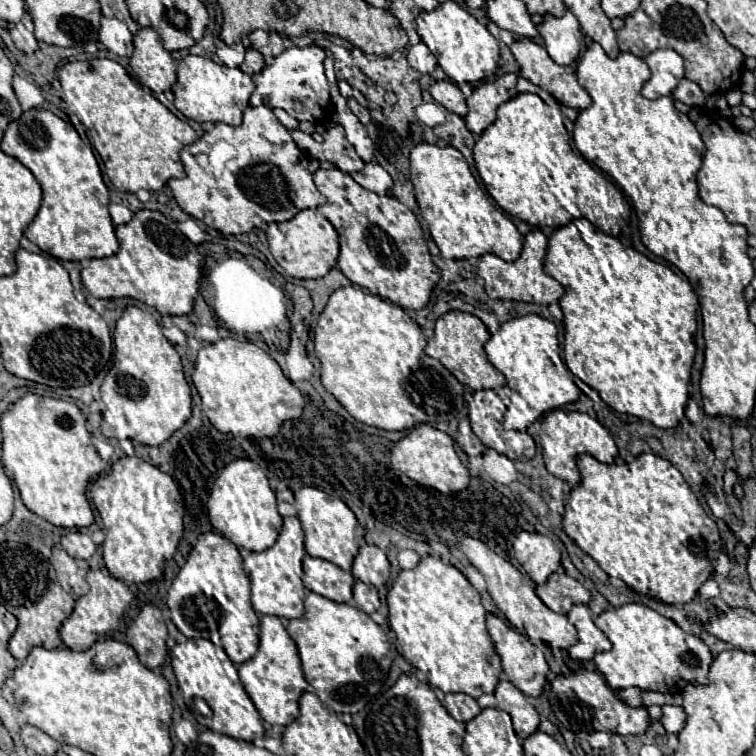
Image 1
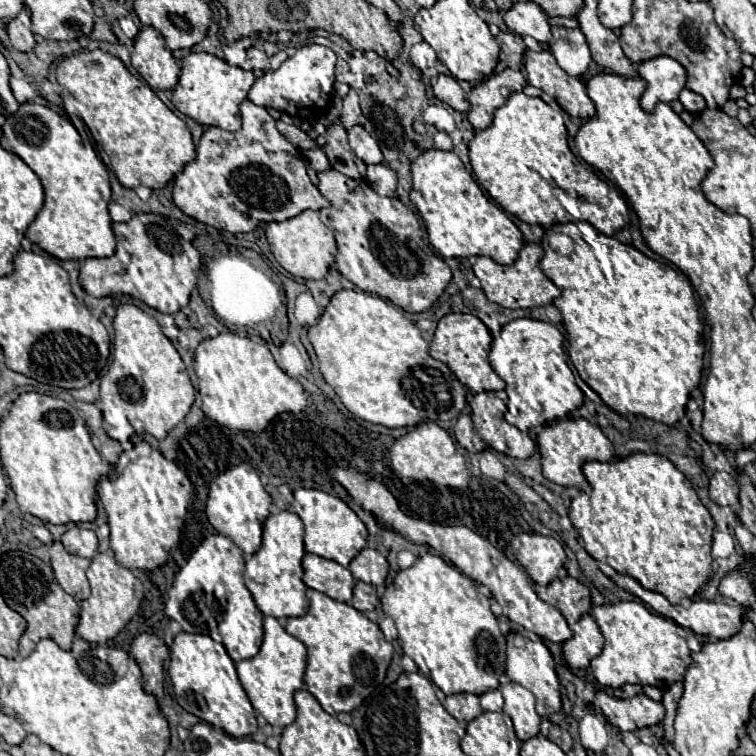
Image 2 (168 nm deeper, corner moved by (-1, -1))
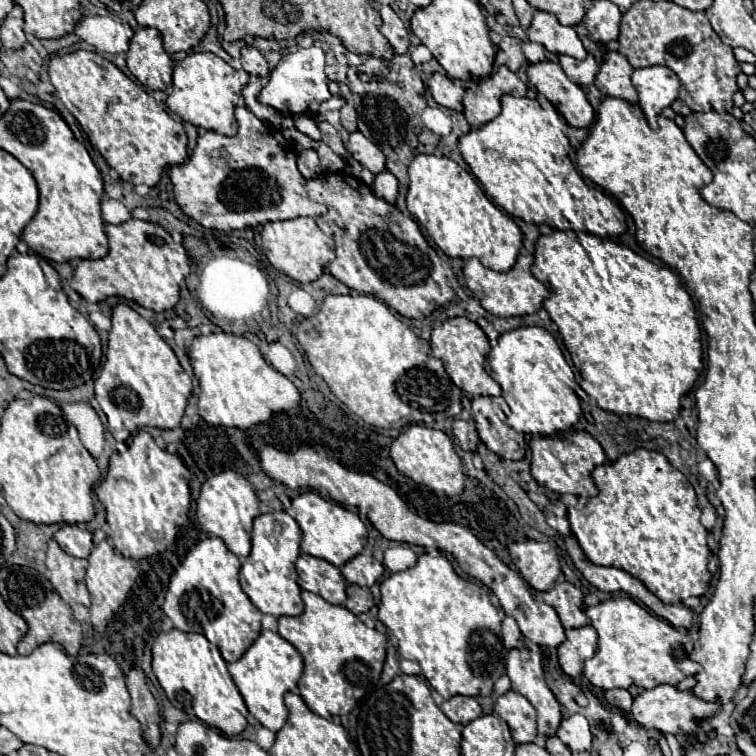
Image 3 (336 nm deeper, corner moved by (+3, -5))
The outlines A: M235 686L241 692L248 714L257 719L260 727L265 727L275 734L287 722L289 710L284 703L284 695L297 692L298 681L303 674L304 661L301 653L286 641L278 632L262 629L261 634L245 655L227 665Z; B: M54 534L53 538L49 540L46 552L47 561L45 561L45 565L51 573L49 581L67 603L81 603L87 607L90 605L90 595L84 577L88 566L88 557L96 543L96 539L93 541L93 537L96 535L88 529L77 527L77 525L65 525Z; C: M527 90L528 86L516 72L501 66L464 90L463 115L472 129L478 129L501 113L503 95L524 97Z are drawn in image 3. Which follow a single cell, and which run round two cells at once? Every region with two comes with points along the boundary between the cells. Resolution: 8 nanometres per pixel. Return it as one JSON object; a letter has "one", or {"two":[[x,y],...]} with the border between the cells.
{"A":"one","B":{"two":[[52,539],[68,554],[87,560]]},"C":"one"}

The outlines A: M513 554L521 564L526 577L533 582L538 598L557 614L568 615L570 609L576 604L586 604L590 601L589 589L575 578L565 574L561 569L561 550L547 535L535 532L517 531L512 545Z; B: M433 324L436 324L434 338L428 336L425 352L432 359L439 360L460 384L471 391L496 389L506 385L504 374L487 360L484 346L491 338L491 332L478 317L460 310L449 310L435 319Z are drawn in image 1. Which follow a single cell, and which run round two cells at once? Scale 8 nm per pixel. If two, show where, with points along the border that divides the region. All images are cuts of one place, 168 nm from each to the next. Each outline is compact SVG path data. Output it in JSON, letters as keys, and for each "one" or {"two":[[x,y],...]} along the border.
{"A":{"two":[[560,569],[554,571],[543,582],[534,585]]},"B":"one"}

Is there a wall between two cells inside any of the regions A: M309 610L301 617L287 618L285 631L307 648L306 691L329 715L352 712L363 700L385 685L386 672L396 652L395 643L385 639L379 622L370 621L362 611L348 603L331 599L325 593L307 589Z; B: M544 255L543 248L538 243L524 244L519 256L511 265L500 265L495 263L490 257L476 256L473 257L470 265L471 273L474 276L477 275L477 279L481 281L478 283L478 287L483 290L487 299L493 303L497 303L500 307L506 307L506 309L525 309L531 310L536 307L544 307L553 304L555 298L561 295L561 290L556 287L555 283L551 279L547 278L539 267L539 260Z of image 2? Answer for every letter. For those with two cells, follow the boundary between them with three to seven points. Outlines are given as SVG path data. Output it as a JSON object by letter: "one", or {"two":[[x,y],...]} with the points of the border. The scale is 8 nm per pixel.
{"A":"one","B":"one"}

